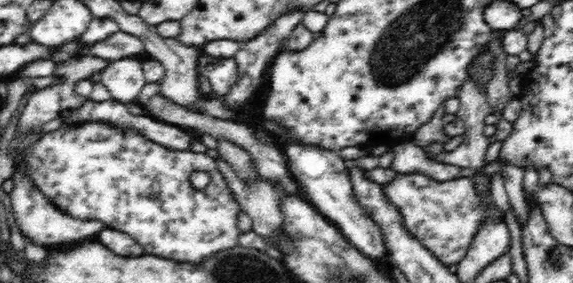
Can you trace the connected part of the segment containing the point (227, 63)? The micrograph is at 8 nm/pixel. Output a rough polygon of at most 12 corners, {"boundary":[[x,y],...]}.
{"boundary":[[203,53],[198,73],[207,77],[215,98],[239,79],[233,57]]}

